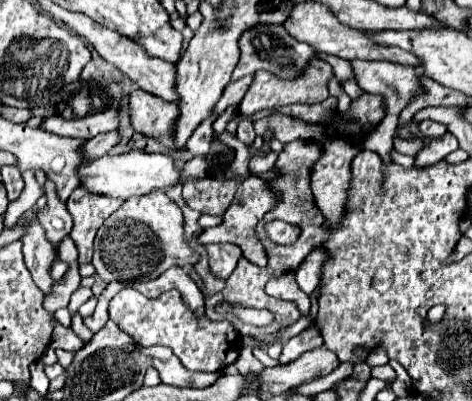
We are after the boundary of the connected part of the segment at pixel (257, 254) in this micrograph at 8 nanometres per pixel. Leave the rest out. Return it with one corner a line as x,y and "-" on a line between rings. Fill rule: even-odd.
247,177
239,187
237,187
237,193
235,193
235,199
231,203
231,207
227,209
227,213
223,215
223,223
219,227
211,227
211,229
205,229
199,237
199,243
203,245
209,245
209,243
237,243
245,255
245,259
249,259
251,263
263,267
267,265
267,253
265,253
265,247
261,245
261,241
257,239
255,235
255,227
257,223
265,217
265,213
269,213
275,203
277,203
277,193
261,179
257,177

